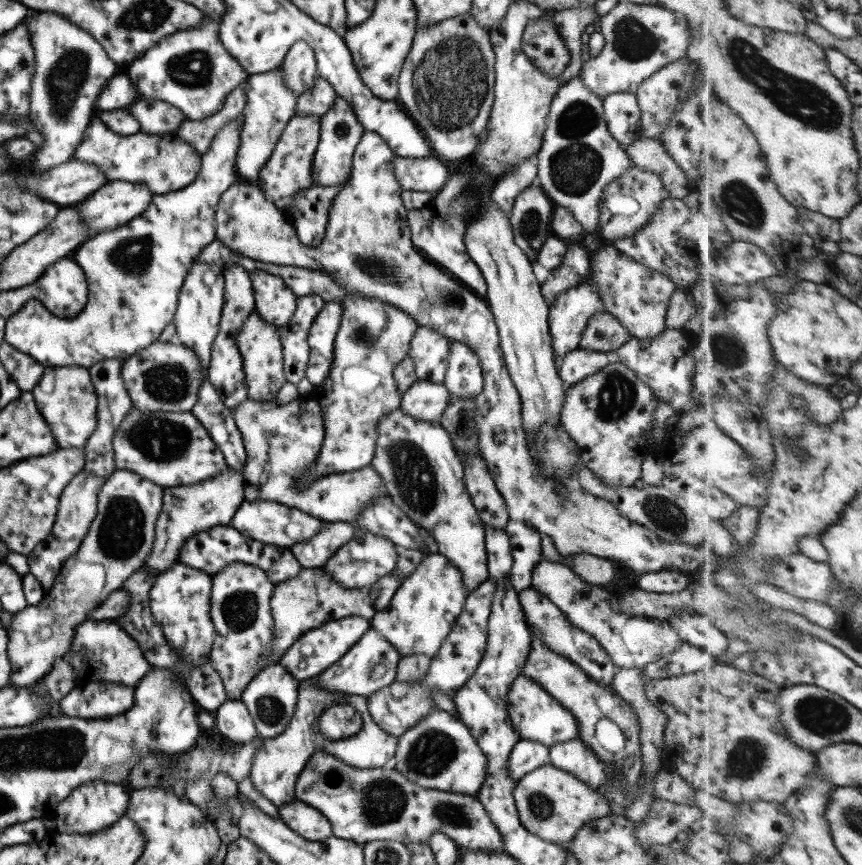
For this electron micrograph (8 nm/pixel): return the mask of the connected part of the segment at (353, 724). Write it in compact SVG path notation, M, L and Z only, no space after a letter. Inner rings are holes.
M336 702L320 715L320 734L330 740L354 736L362 728L362 715L346 702Z

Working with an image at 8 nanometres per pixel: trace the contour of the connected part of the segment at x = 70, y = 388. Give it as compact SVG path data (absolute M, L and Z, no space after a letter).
M79 366L45 367L44 374L32 390L41 417L50 428L58 448L82 449L97 424L98 394L89 369Z

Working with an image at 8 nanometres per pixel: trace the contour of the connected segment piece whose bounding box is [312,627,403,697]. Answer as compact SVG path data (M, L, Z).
M370 627L338 662L330 665L312 681L331 692L368 697L395 681L398 662L402 657L400 651L389 643L388 639Z

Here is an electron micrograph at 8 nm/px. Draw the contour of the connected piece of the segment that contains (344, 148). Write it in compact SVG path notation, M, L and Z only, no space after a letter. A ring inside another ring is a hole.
M337 96L334 104L320 117L319 143L312 161L312 186L338 186L344 184L353 166L353 154L366 128L358 122L350 104Z

